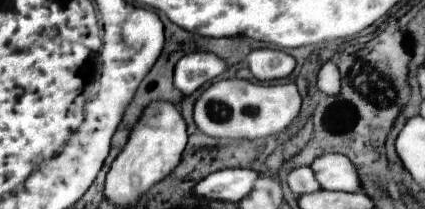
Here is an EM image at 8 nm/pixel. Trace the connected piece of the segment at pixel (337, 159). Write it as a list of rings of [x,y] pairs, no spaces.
[[[323,153],[323,155],[319,155],[317,159],[313,159],[311,169],[315,173],[317,183],[323,189],[349,191],[349,193],[359,191],[357,169],[341,153]]]

